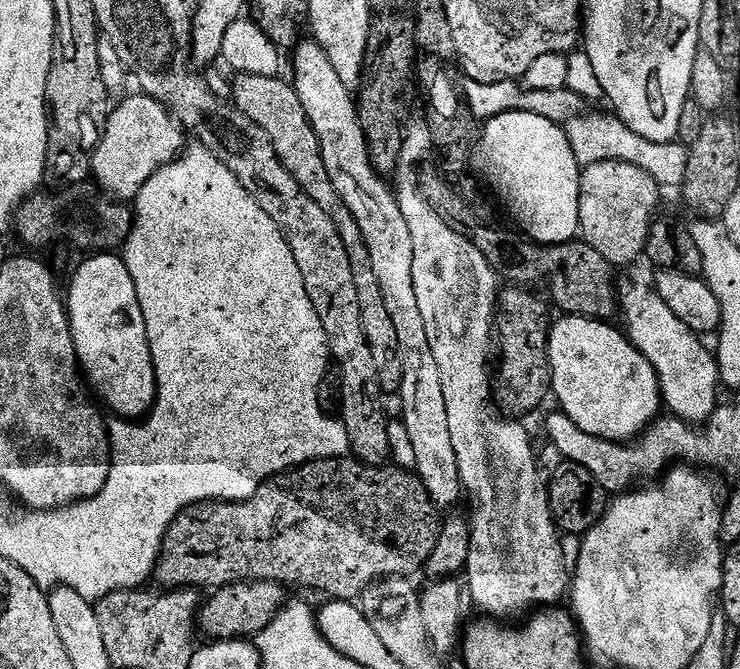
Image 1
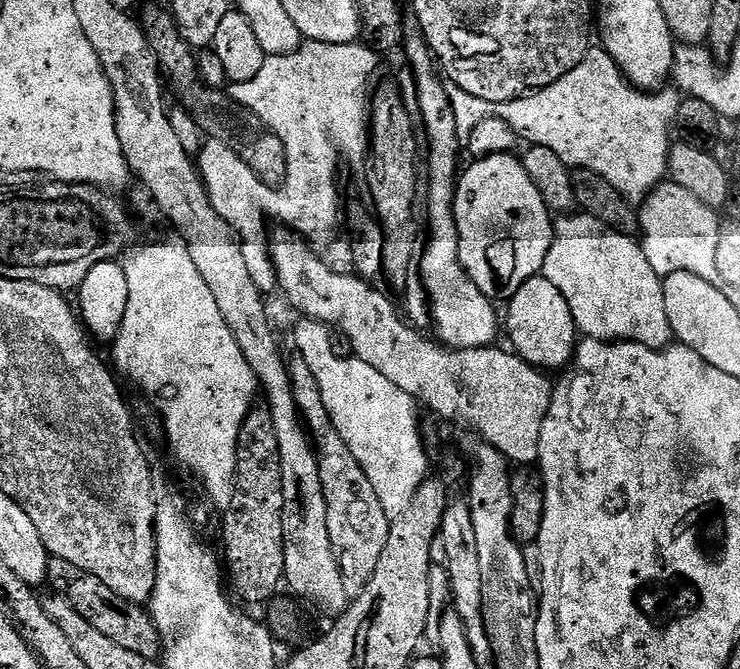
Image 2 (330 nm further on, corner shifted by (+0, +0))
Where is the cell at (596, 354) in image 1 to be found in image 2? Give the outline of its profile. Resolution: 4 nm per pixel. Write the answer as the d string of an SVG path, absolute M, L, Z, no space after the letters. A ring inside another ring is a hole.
M543 274L530 278L507 301L508 320L506 316L506 336L512 339L511 347L516 355L523 358L533 368L564 370L571 365L578 343L578 331L574 315L571 313L567 299L561 290L548 281Z

